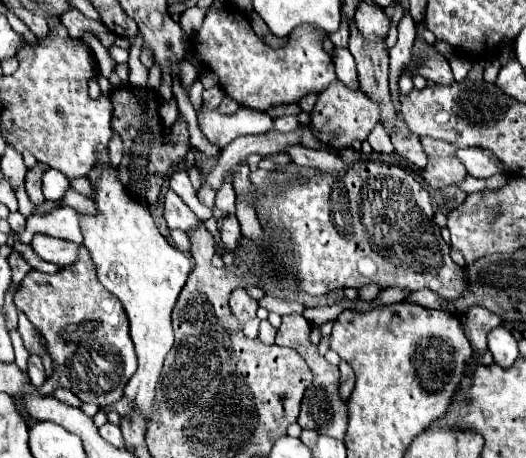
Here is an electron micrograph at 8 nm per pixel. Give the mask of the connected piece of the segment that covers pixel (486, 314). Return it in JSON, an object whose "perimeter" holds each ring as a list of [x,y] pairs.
{"perimeter":[[[470,306],[468,312],[466,312],[466,326],[464,326],[464,332],[470,340],[470,344],[478,350],[478,352],[484,352],[486,350],[486,336],[492,328],[500,326],[502,324],[502,318],[486,308],[480,308],[480,306]]]}

